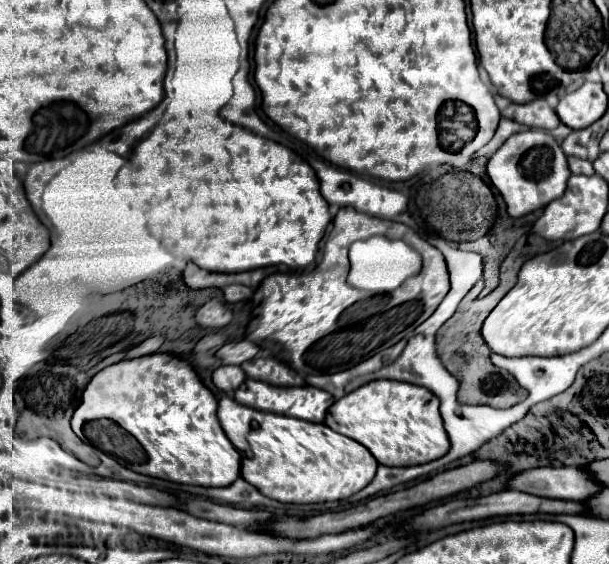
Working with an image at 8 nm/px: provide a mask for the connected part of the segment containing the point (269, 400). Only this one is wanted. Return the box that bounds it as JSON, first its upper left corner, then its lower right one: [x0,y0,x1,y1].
[234,379,334,423]

